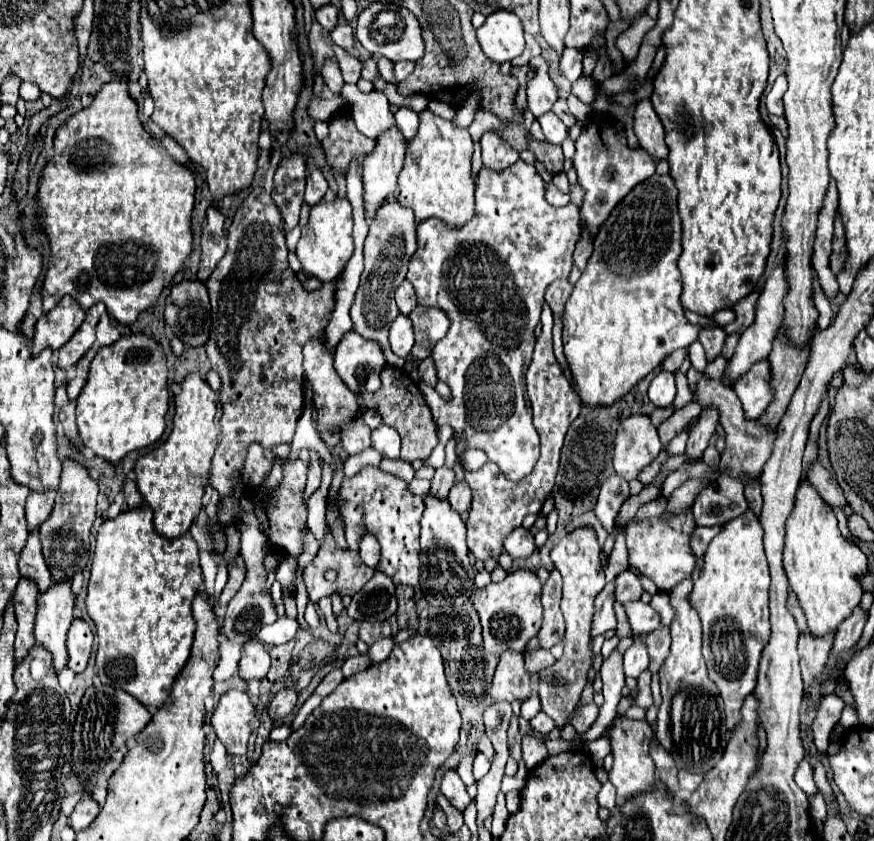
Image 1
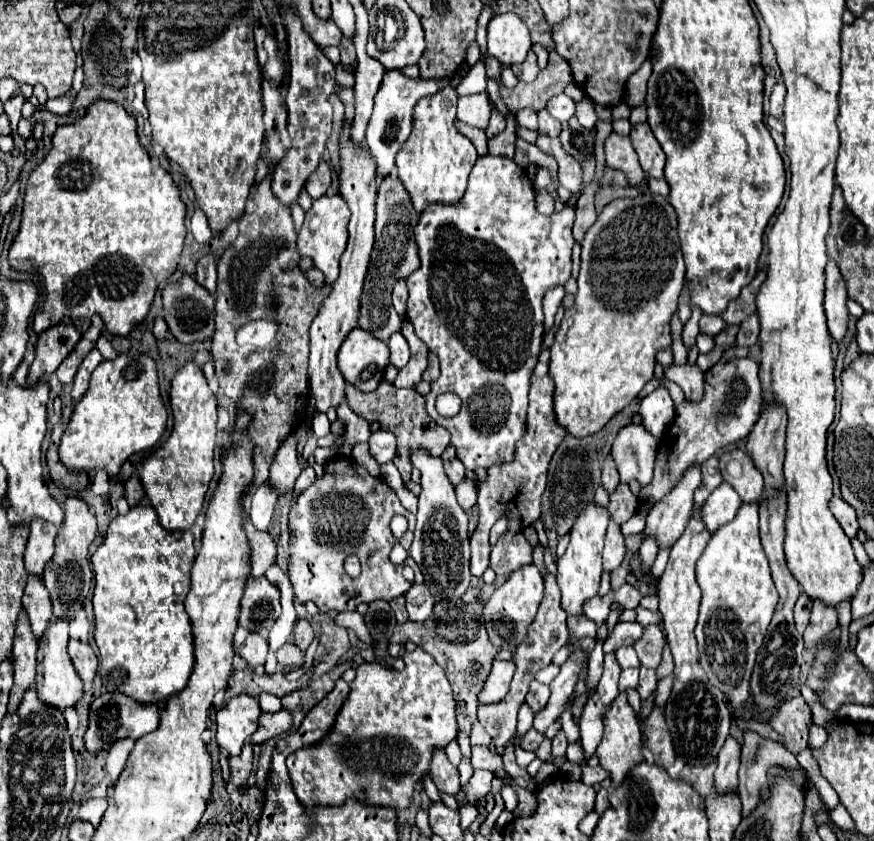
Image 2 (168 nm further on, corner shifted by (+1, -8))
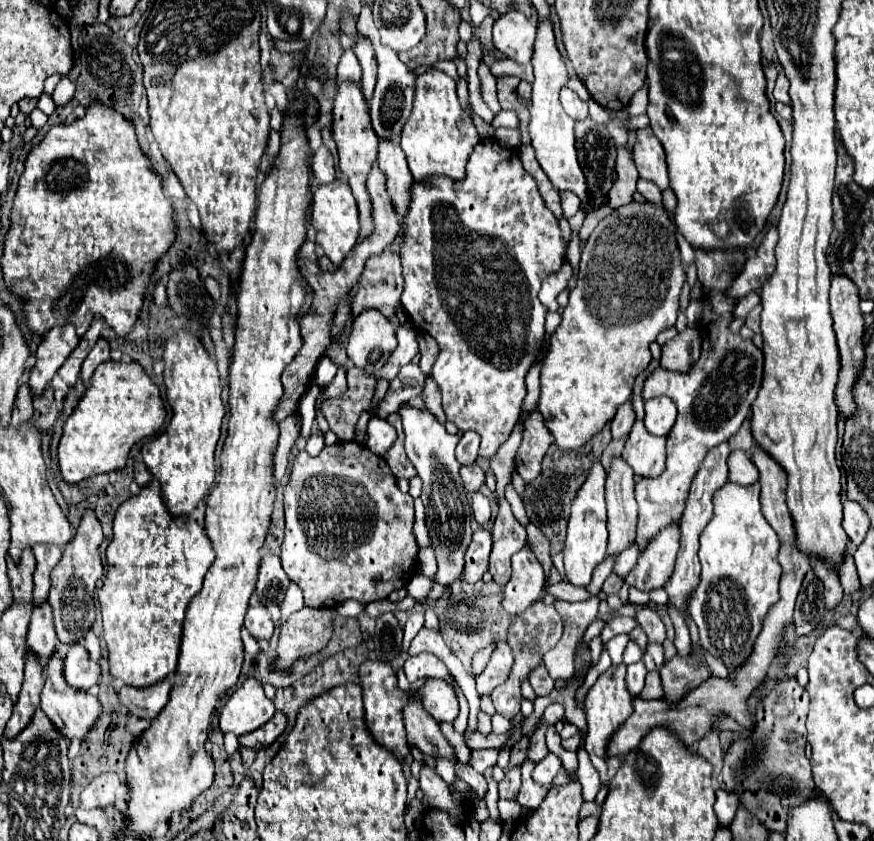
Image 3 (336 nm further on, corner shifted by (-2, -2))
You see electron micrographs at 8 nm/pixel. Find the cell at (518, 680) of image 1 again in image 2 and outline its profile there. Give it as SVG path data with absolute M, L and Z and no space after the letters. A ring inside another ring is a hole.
M496 660L494 666L492 666L492 672L488 676L488 680L484 682L484 688L482 692L478 694L478 700L482 704L492 704L496 700L502 700L508 692L508 684L514 676L514 664L512 660L508 662L502 662L502 660Z

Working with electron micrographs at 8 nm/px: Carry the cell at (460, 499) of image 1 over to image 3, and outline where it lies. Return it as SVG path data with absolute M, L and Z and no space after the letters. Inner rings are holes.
M477 464L463 466L461 478L463 478L463 486L467 492L477 492L485 484L485 472Z

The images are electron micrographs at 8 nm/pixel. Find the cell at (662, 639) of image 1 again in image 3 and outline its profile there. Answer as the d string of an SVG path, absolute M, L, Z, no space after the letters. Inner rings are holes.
M643 608L635 618L637 618L639 626L643 628L643 632L647 634L649 642L657 642L657 644L665 642L665 626L663 626L661 618L653 610Z

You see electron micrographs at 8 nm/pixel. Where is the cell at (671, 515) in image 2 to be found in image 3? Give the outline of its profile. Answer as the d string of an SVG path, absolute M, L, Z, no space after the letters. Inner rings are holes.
M669 522L663 532L647 542L635 568L625 576L625 582L643 592L661 588L673 574L675 556L679 550L679 536L679 522Z

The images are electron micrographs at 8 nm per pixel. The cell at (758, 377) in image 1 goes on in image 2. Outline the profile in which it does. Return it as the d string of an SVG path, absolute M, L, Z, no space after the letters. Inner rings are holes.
M732 358L732 360L720 360L712 368L704 372L704 396L700 402L684 400L676 408L674 424L668 430L668 438L662 440L658 456L656 456L656 468L654 468L654 480L640 490L640 502L652 508L656 502L660 502L682 478L682 474L690 466L700 466L704 460L714 456L718 448L724 448L744 436L750 434L754 428L758 416L760 416L760 380L758 380L758 364L752 358Z

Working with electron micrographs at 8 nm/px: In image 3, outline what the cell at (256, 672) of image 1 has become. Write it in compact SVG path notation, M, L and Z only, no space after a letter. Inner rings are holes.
M253 602L245 614L245 628L255 640L271 640L273 620L261 602Z

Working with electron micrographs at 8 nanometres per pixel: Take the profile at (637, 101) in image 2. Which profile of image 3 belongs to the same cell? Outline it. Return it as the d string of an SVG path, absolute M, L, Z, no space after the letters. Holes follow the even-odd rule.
M641 86L637 94L631 98L627 112L631 116L639 116L639 114L645 114L645 110L647 110L647 86Z

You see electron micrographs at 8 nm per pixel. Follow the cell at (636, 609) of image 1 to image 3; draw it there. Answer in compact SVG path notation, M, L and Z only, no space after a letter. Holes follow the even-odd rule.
M617 616L615 620L611 620L609 624L605 624L603 632L601 632L601 638L603 642L607 644L613 636L617 634L631 634L633 628L637 626L637 620L635 618L627 618L627 616Z

